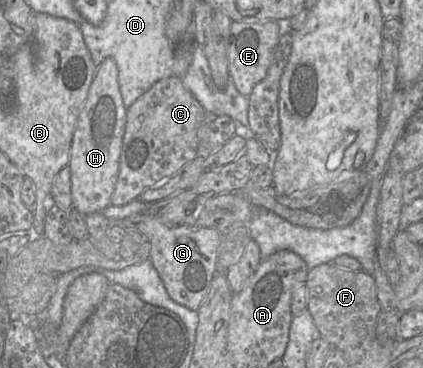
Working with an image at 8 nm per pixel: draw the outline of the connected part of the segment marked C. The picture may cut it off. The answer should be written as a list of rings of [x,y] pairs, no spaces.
[[[171,75],[161,79],[140,96],[127,110],[118,178],[111,204],[122,206],[133,200],[139,200],[145,189],[173,175],[195,159],[199,155],[197,132],[205,121],[208,122],[208,118],[204,108],[184,85],[182,77]]]

